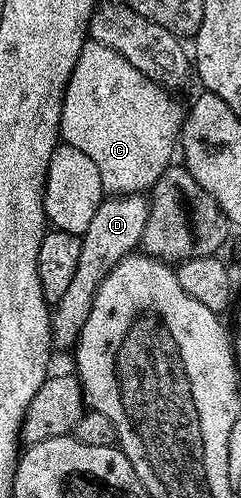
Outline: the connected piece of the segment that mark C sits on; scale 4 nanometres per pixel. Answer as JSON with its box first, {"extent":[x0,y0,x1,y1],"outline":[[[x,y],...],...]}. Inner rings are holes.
{"extent":[60,42,183,196],"outline":[[[87,42],[83,46],[83,50],[79,54],[79,62],[75,62],[75,70],[71,74],[69,85],[63,98],[60,139],[66,144],[75,146],[75,150],[83,150],[83,154],[87,154],[87,158],[91,158],[91,162],[95,162],[95,167],[99,170],[102,193],[109,196],[131,196],[146,193],[149,189],[152,189],[153,183],[161,177],[163,170],[167,170],[170,164],[174,163],[175,153],[178,151],[181,138],[183,108],[180,108],[169,96],[172,95],[166,89],[159,87],[155,82],[151,82],[143,74],[139,74],[139,70],[135,70],[135,66],[131,66],[131,62],[127,62],[127,58],[118,54],[115,50],[92,42]]]}

